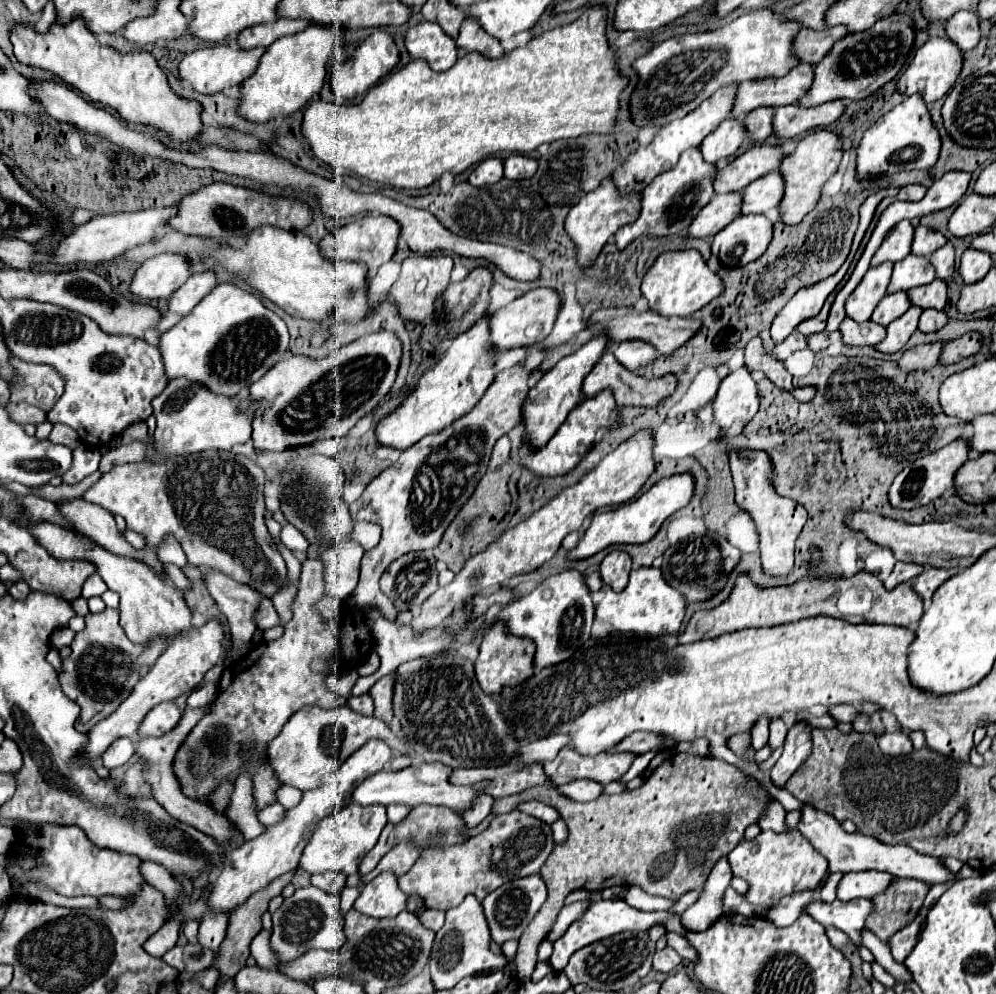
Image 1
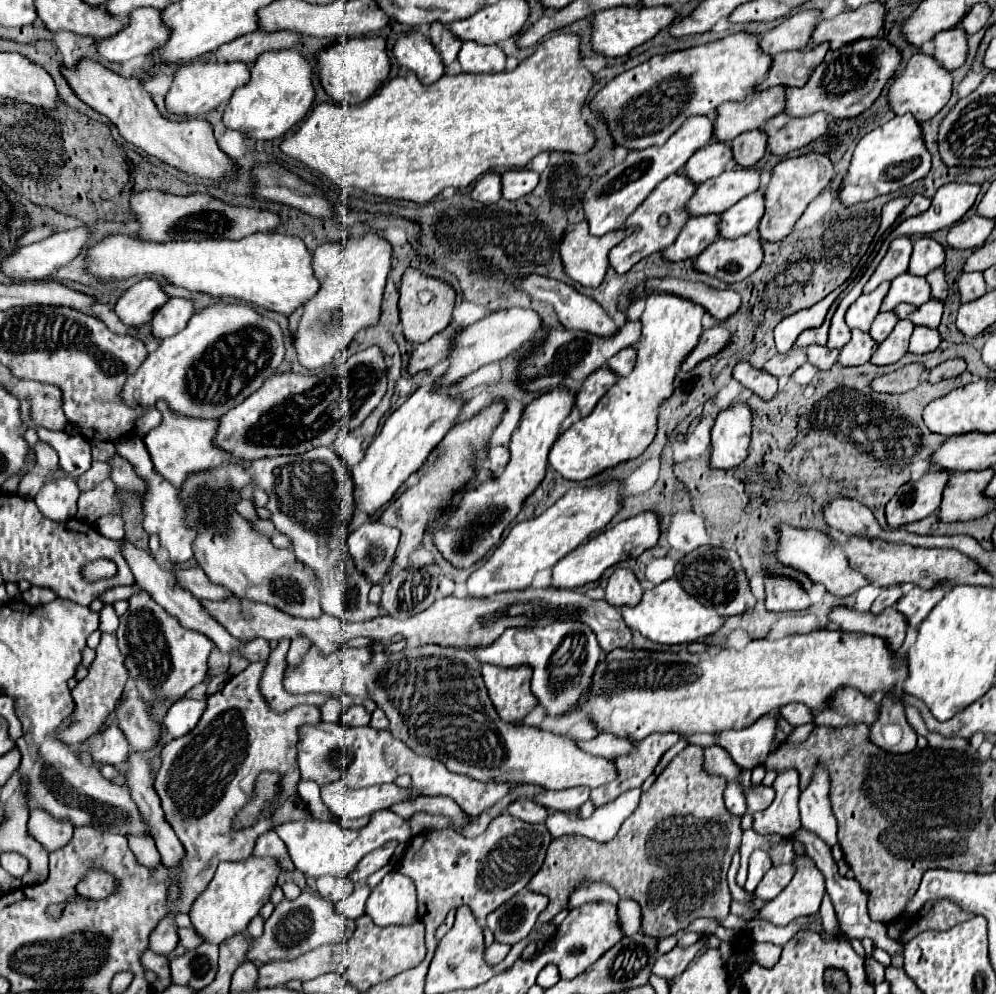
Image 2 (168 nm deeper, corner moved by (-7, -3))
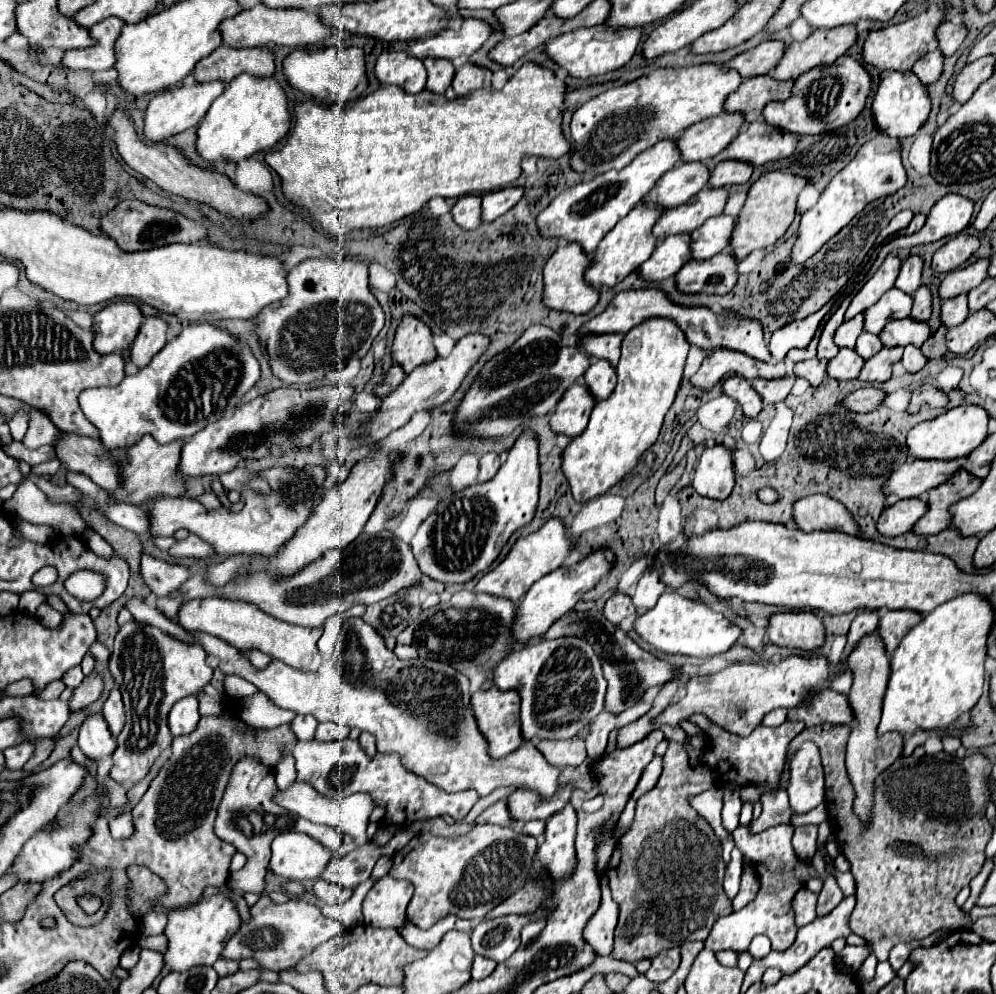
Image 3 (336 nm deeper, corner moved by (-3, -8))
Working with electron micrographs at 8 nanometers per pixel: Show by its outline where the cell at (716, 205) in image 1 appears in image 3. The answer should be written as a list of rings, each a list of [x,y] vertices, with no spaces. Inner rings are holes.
[[[679,233],[665,237],[653,251],[653,255],[639,267],[639,273],[647,281],[663,281],[675,275],[691,259],[691,233]]]

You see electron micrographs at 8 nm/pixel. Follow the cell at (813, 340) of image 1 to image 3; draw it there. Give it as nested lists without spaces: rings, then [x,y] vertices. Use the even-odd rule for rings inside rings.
[[[809,359],[809,361],[799,361],[795,363],[795,375],[797,377],[805,377],[813,387],[821,385],[821,381],[827,375],[827,359]]]

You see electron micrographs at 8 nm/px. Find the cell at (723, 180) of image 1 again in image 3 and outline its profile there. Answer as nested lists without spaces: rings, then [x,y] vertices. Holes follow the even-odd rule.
[[[705,187],[689,203],[667,209],[653,227],[653,235],[661,241],[667,235],[691,233],[701,227],[709,217],[721,215],[729,199],[727,187]]]

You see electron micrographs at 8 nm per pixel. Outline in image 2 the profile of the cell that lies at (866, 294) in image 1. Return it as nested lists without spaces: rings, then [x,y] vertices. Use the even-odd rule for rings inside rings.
[[[889,282],[877,286],[871,294],[863,294],[861,298],[857,298],[847,310],[847,326],[851,330],[857,328],[861,332],[869,332],[869,326],[875,320],[875,316],[879,314],[879,306],[881,306],[887,290],[889,290]]]

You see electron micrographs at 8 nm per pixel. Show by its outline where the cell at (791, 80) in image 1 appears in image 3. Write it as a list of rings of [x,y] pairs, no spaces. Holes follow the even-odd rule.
[[[723,111],[721,115],[695,123],[677,139],[683,161],[707,161],[725,151],[725,147],[739,135],[745,123],[741,111]]]

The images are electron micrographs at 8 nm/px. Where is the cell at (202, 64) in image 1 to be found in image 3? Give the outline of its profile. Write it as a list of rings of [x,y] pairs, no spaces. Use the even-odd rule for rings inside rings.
[[[217,81],[217,83],[191,83],[191,85],[179,85],[173,89],[165,89],[159,91],[147,111],[145,111],[145,137],[149,141],[163,141],[171,135],[177,135],[197,123],[201,123],[213,103],[215,97],[219,97],[225,89],[225,83]]]

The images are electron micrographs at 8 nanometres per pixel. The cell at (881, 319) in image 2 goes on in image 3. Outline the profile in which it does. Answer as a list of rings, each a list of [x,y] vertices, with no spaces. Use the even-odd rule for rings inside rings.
[[[863,331],[863,333],[859,335],[859,339],[857,339],[857,345],[855,345],[857,353],[859,353],[861,357],[865,357],[865,359],[873,357],[881,347],[883,347],[883,343],[881,343],[879,335],[869,333],[869,331]]]

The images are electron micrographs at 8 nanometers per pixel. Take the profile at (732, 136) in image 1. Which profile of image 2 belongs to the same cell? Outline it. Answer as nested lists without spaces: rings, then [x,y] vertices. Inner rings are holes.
[[[709,142],[705,144],[703,148],[699,148],[691,158],[689,162],[685,162],[685,166],[681,168],[681,174],[685,178],[689,178],[693,184],[701,184],[709,178],[715,178],[719,176],[727,162],[731,160],[731,150],[729,150],[729,144],[723,144],[723,142]]]

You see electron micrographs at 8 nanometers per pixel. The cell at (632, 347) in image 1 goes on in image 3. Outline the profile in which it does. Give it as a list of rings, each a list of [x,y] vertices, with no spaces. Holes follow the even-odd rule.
[[[599,359],[585,371],[583,379],[585,379],[585,385],[589,387],[589,391],[595,395],[595,399],[601,401],[601,399],[609,397],[615,387],[617,369],[607,359]]]

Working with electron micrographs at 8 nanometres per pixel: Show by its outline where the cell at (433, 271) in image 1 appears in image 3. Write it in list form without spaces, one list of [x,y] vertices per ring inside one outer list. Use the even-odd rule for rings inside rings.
[[[405,313],[395,331],[391,353],[393,359],[403,365],[407,373],[413,371],[413,367],[433,359],[433,355],[437,353],[433,345],[433,333],[427,323],[411,313]]]

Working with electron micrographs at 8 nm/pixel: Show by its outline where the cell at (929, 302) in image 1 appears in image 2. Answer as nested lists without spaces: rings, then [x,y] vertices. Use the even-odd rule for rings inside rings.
[[[929,300],[923,306],[909,306],[909,304],[899,304],[895,310],[899,320],[909,320],[913,326],[927,326],[927,328],[937,328],[941,322],[943,314],[943,302],[939,300]]]

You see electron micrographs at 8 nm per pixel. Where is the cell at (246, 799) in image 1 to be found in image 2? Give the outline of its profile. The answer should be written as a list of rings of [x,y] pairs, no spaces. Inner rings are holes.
[[[265,832],[263,836],[257,838],[253,856],[271,856],[271,858],[275,858],[279,862],[279,866],[281,866],[283,872],[293,872],[295,870],[291,858],[287,854],[285,844],[281,842],[281,838],[275,832]]]

